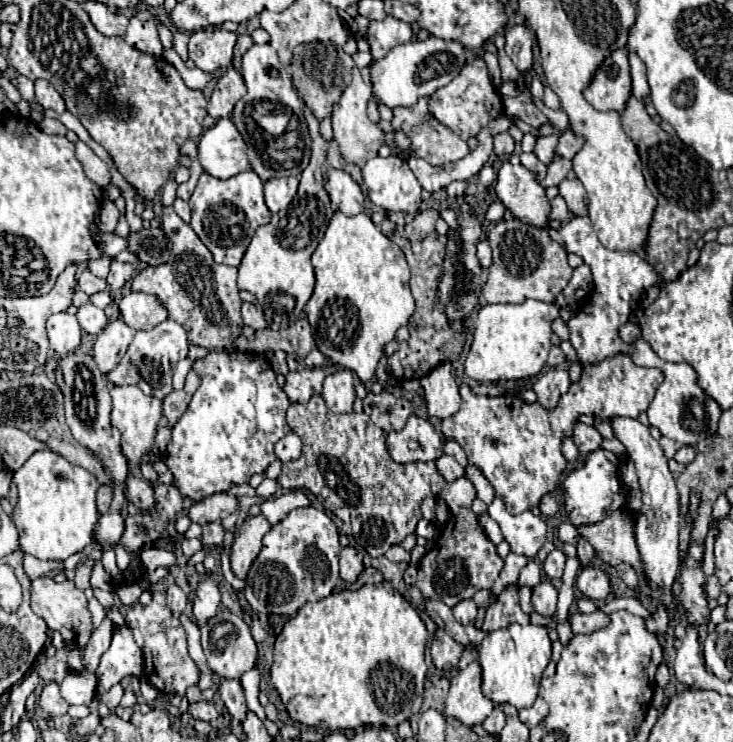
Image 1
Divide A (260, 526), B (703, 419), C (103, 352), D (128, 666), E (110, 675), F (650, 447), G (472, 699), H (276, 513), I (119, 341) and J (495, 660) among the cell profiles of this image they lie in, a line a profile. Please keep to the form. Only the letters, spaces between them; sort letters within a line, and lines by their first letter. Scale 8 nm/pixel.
A
B
C I
D E
F
G
H
J

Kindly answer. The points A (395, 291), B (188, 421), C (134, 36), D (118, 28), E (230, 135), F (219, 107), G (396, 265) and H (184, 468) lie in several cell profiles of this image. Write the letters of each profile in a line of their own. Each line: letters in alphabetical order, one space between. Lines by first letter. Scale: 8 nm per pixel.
A G
B H
C
D
E
F

